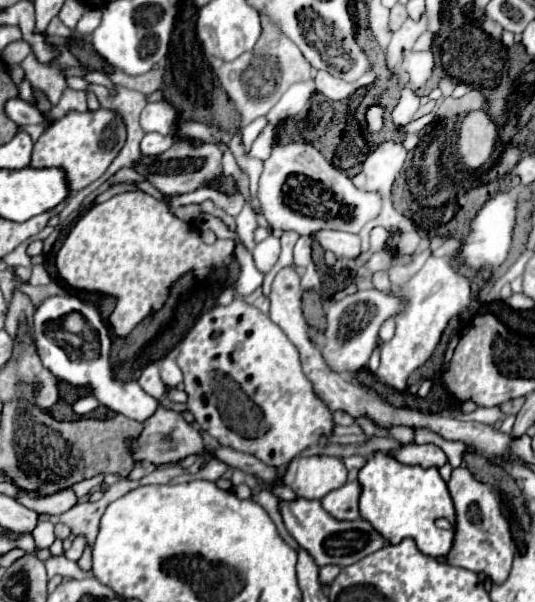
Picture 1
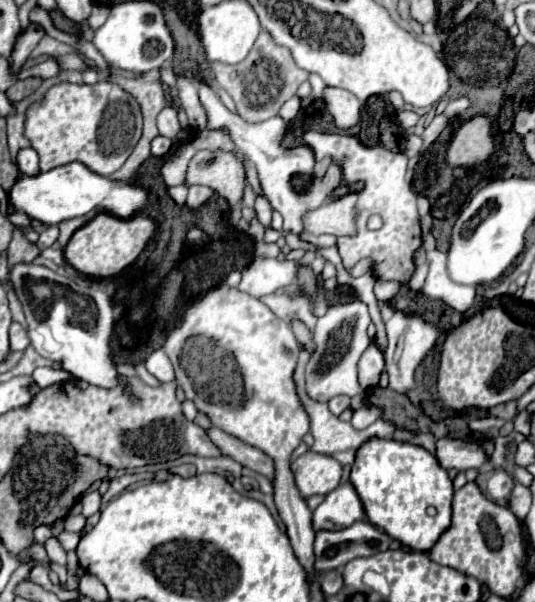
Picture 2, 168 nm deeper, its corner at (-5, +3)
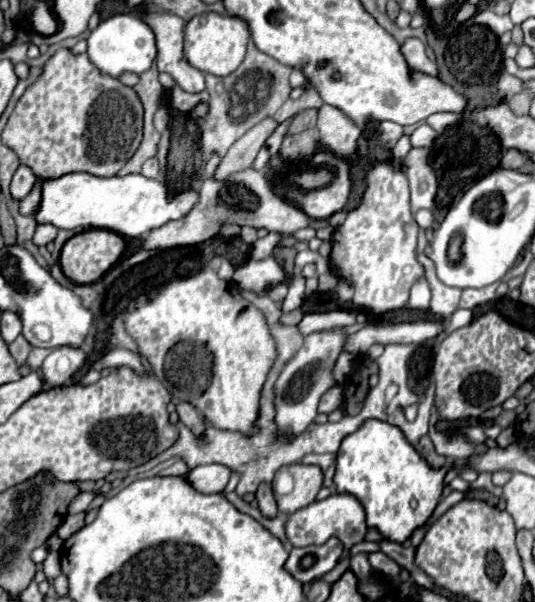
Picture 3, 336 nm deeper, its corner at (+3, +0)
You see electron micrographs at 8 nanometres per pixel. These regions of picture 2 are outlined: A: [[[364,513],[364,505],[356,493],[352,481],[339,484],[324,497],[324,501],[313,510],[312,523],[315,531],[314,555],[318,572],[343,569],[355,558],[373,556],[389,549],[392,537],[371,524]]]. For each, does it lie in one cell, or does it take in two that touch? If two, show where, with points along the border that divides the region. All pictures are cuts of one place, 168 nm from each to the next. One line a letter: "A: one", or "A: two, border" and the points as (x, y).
A: two, border (365, 520), (363, 518), (356, 520), (346, 527), (339, 529), (323, 528), (315, 531)

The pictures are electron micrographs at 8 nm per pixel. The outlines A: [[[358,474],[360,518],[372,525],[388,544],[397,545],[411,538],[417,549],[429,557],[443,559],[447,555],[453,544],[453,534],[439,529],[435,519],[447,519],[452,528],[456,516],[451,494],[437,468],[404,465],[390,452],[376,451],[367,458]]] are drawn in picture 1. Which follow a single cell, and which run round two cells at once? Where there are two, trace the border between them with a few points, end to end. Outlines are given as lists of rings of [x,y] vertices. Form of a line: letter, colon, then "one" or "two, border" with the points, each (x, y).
A: one

